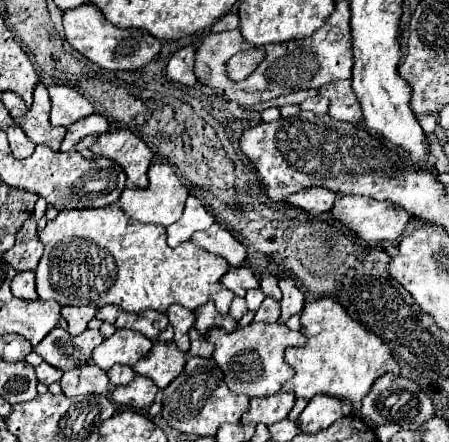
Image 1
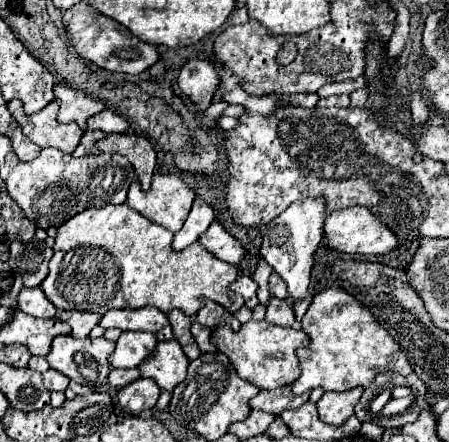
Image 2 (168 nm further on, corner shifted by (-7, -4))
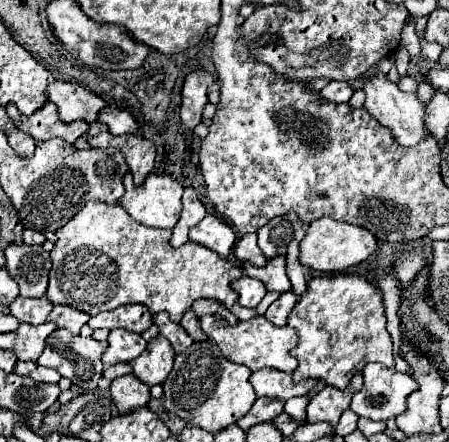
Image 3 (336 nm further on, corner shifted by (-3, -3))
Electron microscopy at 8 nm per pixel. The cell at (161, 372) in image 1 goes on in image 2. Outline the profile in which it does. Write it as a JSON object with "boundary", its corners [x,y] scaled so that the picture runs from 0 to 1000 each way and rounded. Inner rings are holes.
{"boundary":[[[372,769],[354,774],[345,796],[310,828],[314,851],[345,860],[359,882],[385,882],[399,864],[408,864],[416,846],[416,805],[408,801],[399,774]]]}

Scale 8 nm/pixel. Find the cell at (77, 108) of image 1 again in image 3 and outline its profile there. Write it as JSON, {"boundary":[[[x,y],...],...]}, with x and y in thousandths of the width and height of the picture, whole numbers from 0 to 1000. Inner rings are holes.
{"boundary":[[[118,183],[105,197],[105,219],[127,238],[131,269],[145,278],[171,269],[207,278],[216,256],[238,238],[238,229],[229,229],[207,206],[194,206],[180,192],[154,183]]]}

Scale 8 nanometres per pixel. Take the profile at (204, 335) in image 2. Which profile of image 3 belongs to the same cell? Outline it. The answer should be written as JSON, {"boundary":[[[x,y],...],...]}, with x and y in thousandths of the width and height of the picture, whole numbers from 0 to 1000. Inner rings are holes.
{"boundary":[[[416,704],[416,708],[408,713],[403,735],[408,735],[408,744],[425,758],[430,771],[457,771],[457,767],[461,767],[461,758],[448,749],[448,740],[443,740],[443,722],[434,717],[430,704]]]}

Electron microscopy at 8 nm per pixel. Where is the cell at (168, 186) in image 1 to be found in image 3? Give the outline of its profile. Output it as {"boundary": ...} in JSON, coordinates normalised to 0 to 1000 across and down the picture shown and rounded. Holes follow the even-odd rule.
{"boundary":[[[292,391],[278,396],[278,441],[269,464],[278,477],[318,509],[385,518],[403,486],[408,423],[372,396],[336,391],[314,423],[296,419]]]}

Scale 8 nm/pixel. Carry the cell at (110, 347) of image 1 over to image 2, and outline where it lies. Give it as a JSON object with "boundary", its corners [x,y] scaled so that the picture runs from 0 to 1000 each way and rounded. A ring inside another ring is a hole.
{"boundary":[[[269,751],[243,819],[252,833],[305,833],[341,801],[350,765],[336,751]]]}

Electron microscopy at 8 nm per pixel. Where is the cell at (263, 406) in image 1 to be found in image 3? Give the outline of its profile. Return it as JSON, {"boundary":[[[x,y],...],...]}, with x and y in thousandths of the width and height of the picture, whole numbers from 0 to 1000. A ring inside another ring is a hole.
{"boundary":[[[612,835],[568,839],[555,862],[559,862],[572,898],[621,903],[621,907],[639,907],[648,898],[684,894],[706,871],[702,857],[653,867],[648,844],[630,844],[630,839],[612,839]]]}

